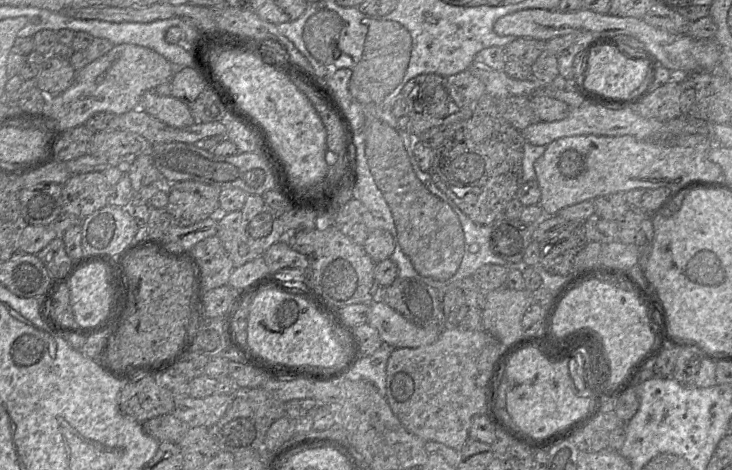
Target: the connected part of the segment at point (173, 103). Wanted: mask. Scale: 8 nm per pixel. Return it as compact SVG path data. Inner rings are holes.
M154 90L143 94L139 108L174 128L184 128L195 123L189 105L171 95L160 96Z

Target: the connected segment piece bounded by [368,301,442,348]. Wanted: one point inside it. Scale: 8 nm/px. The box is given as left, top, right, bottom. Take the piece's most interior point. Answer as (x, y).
(394, 330)

